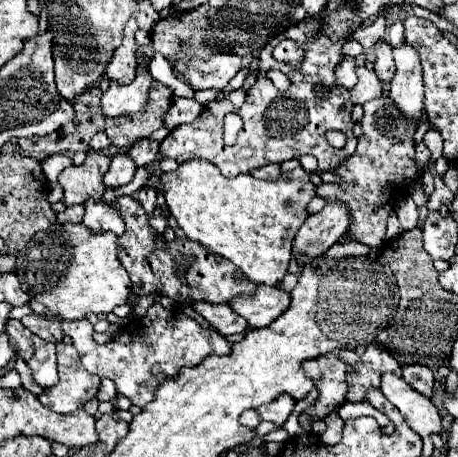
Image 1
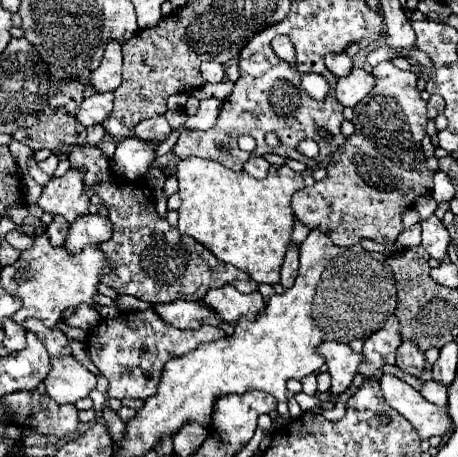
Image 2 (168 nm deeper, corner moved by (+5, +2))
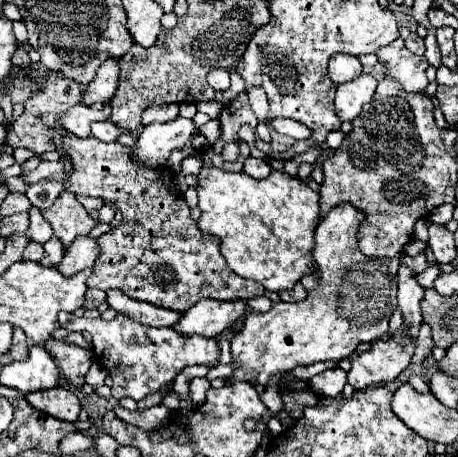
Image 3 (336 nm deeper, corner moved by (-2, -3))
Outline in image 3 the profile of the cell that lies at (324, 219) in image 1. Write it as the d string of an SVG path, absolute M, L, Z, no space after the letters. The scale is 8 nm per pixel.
M295 283L295 287L293 287L293 289L287 289L287 291L281 291L281 293L279 293L281 301L291 301L291 303L301 301L305 295L307 295L307 291L303 289L303 285L301 285L301 283Z

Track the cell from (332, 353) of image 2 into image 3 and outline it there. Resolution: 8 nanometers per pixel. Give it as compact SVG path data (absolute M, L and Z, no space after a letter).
M375 341L369 351L357 353L347 371L347 383L363 389L373 383L387 383L401 375L411 363L415 341L411 345L395 345L395 341Z

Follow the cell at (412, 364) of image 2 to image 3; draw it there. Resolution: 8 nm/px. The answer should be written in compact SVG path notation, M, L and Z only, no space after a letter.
M421 325L419 337L417 337L417 347L415 353L411 357L413 365L421 365L433 351L433 341L431 341L431 327L429 325Z

